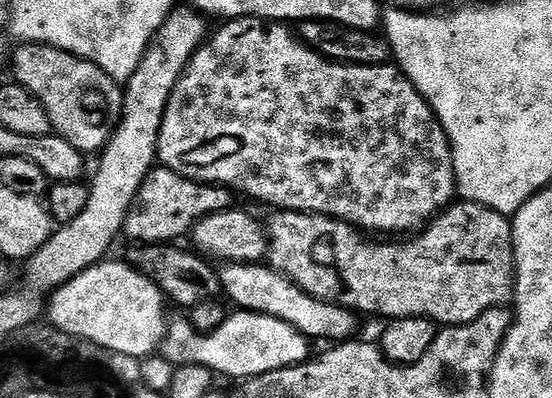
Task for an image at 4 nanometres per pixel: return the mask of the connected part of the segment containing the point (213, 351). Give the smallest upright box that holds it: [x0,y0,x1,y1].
[162,311,310,379]

